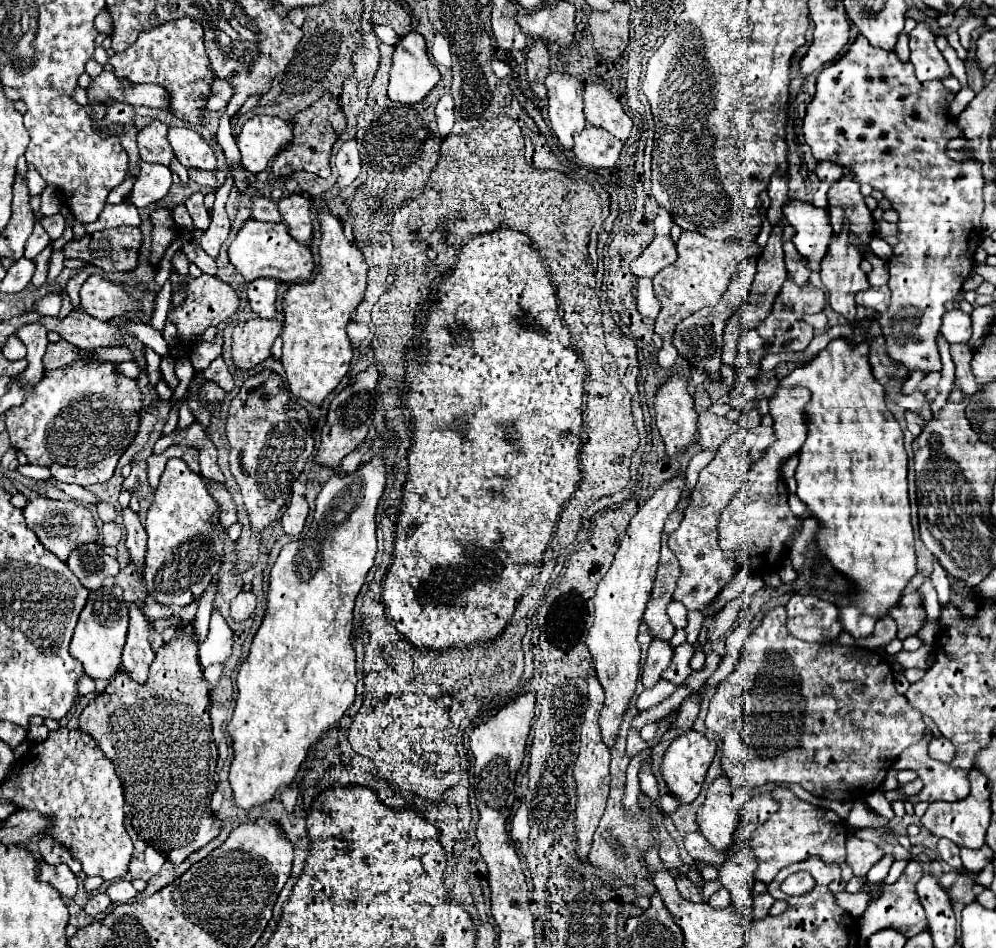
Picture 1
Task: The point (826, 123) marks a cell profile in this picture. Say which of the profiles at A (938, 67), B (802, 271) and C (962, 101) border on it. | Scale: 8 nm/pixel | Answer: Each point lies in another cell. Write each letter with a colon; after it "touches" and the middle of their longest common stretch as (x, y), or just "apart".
A: touches (920, 79)
B: apart
C: touches (948, 109)

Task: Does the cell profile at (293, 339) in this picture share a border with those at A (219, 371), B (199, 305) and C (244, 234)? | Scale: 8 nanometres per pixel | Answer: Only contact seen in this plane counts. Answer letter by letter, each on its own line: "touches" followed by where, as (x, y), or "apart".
A: apart
B: apart
C: touches (303, 281)

